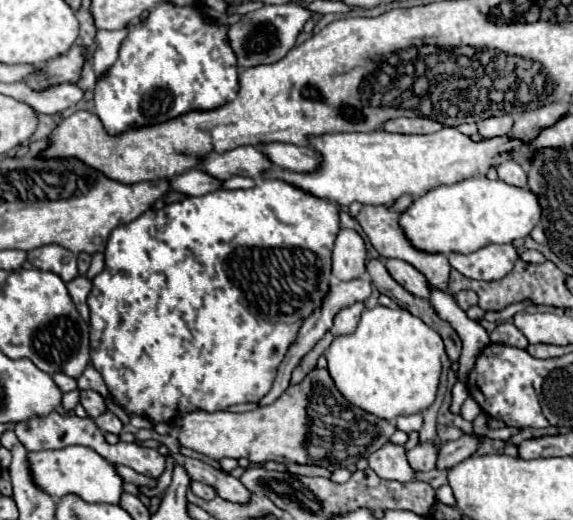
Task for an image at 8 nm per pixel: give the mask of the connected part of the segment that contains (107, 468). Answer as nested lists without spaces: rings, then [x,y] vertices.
[[[67,446],[61,450],[39,450],[29,454],[33,480],[53,498],[61,498],[69,492],[81,496],[85,502],[109,502],[119,504],[123,494],[123,478],[117,474],[115,464],[107,462],[95,450],[87,446]]]

